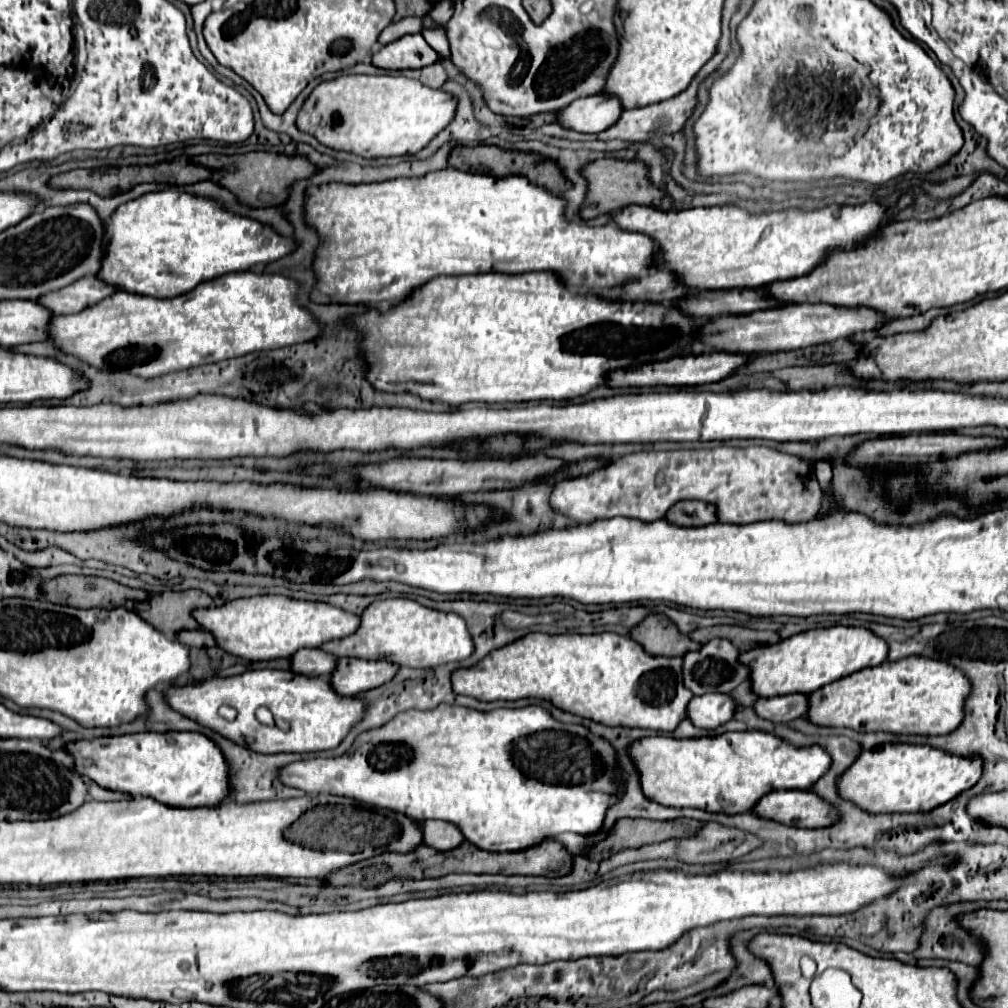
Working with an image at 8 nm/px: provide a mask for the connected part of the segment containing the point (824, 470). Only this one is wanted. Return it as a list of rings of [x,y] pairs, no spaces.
[[[817,461],[814,465],[814,473],[823,491],[828,491],[833,477],[833,466],[827,461]]]

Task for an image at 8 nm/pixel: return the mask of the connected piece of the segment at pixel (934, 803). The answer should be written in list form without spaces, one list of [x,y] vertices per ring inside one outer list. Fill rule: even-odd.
[[[887,743],[871,751],[861,751],[847,773],[839,775],[837,791],[839,797],[867,813],[925,813],[973,787],[981,773],[983,763],[979,757],[957,757],[927,745]]]

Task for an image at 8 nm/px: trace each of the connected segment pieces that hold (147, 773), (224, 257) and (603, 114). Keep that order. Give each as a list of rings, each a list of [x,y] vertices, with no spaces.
[[[129,733],[129,735],[115,735],[115,737],[97,737],[97,739],[81,739],[67,743],[65,751],[71,755],[75,763],[75,771],[79,775],[89,777],[103,789],[121,791],[129,795],[147,795],[155,801],[175,805],[175,807],[203,807],[203,805],[217,805],[227,797],[227,761],[219,747],[209,741],[201,733]]]
[[[175,189],[147,193],[125,205],[119,205],[105,223],[107,223],[107,239],[103,239],[105,257],[103,257],[103,267],[99,269],[99,279],[115,283],[119,291],[151,295],[157,299],[183,295],[203,281],[211,281],[215,277],[233,271],[247,271],[257,263],[275,261],[295,249],[295,241],[283,239],[271,227],[247,217],[231,215],[213,199],[179,193]]]
[[[591,95],[569,103],[563,111],[557,111],[557,123],[563,129],[573,129],[579,133],[599,133],[611,127],[619,115],[621,105],[609,95]]]

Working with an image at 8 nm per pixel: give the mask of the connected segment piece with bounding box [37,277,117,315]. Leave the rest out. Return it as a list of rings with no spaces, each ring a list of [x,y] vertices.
[[[87,277],[59,291],[51,291],[51,295],[43,295],[43,299],[37,299],[37,303],[43,303],[43,307],[47,307],[47,311],[53,315],[67,315],[79,313],[113,293],[117,293],[115,287],[101,283],[97,277]]]

